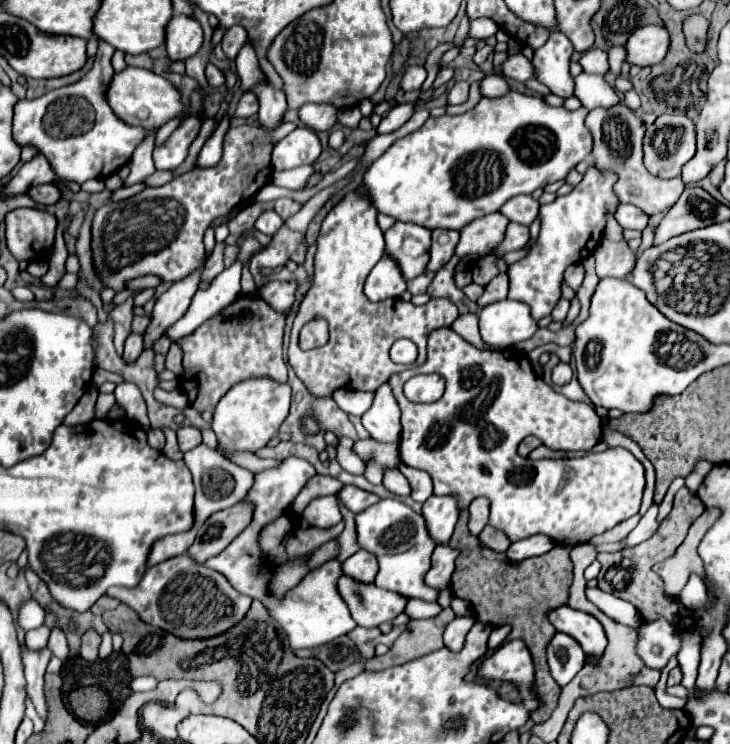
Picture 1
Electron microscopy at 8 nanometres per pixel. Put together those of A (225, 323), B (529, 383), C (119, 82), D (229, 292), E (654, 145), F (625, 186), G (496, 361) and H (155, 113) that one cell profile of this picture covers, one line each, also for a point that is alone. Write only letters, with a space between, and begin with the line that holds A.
A
B G
C H
D
E
F

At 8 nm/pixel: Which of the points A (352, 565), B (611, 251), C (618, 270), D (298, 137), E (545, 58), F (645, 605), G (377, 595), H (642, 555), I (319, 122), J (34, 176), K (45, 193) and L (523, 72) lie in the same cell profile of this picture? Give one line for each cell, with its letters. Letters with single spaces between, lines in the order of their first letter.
A
B C
D
E
F H
G
I
J
K
L

